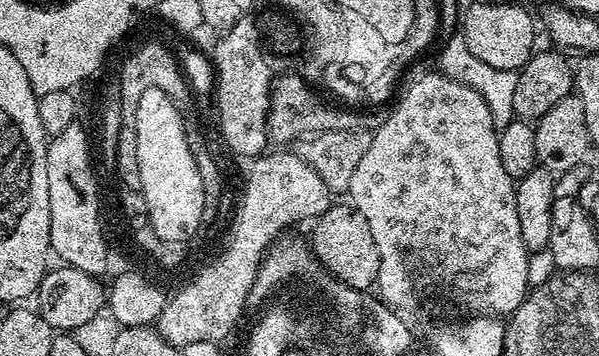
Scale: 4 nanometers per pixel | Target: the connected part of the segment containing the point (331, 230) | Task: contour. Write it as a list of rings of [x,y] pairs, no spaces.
[[[331,205],[322,213],[322,217],[313,223],[314,252],[313,257],[322,261],[327,275],[338,277],[337,281],[350,285],[354,289],[367,290],[377,283],[380,256],[376,252],[376,240],[372,240],[372,228],[368,228],[368,220],[360,216],[353,205]]]

